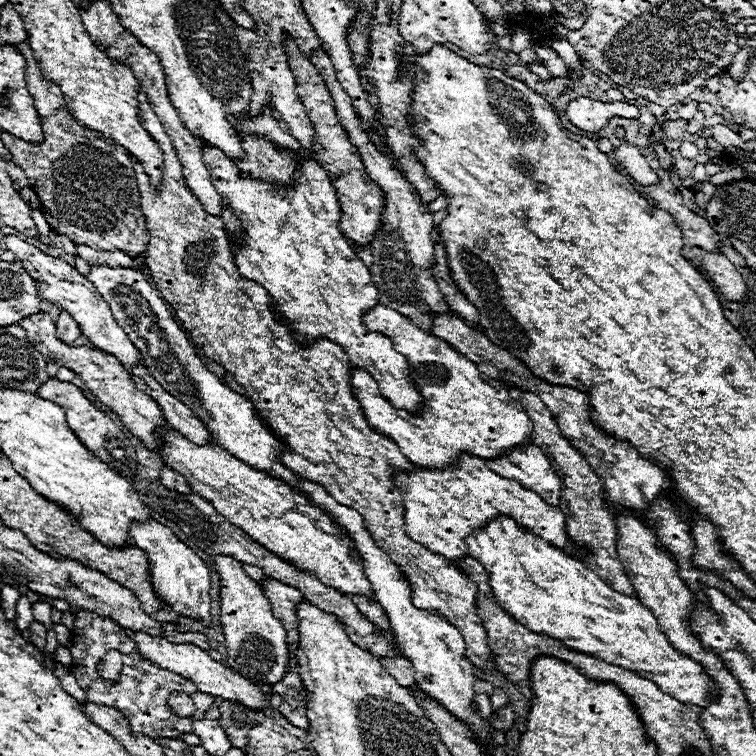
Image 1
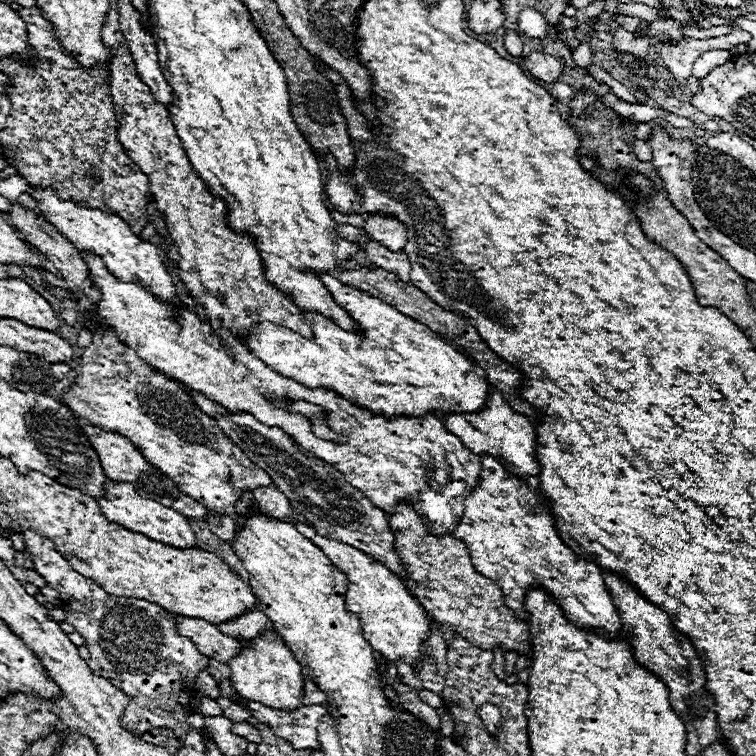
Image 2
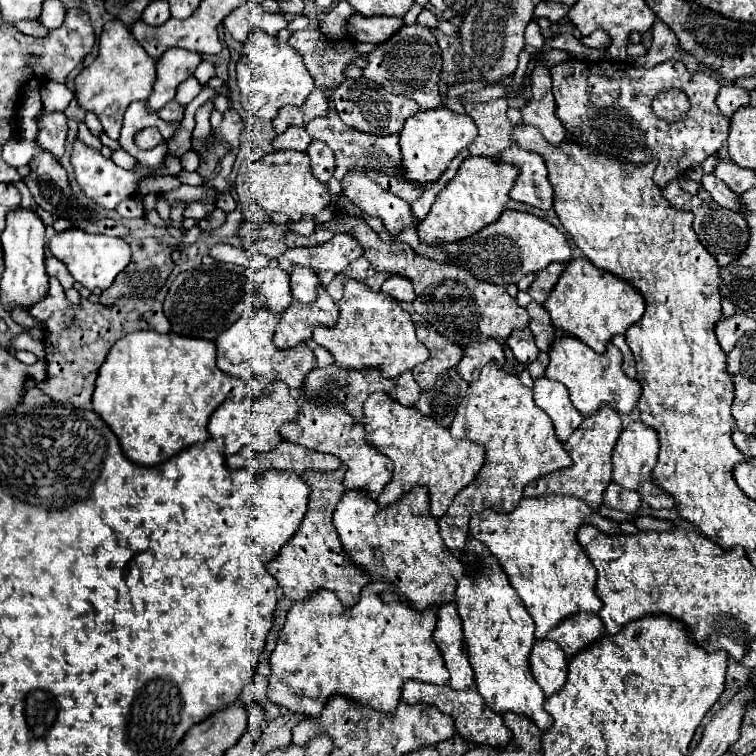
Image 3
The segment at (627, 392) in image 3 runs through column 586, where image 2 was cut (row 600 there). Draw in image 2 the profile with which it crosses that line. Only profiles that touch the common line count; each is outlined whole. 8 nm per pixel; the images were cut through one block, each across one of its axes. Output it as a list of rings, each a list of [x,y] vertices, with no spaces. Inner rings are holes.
[[[294,518],[294,522],[296,522],[296,528],[306,538],[314,540],[314,544],[326,552],[326,556],[332,560],[332,564],[348,576],[350,590],[346,592],[346,608],[350,608],[350,612],[358,614],[362,632],[364,632],[366,640],[370,640],[370,646],[378,654],[386,656],[390,662],[402,660],[402,662],[414,666],[420,658],[422,644],[428,640],[430,618],[428,618],[426,610],[410,596],[410,592],[406,590],[402,580],[394,572],[390,572],[386,566],[382,566],[378,560],[366,556],[364,552],[360,552],[348,544],[318,536],[314,532],[314,528],[308,526],[302,518]]]

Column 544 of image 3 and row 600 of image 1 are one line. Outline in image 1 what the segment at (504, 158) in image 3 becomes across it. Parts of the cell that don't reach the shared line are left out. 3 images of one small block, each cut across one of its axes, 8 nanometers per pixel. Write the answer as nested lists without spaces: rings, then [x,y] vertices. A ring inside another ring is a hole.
[[[154,518],[144,522],[134,520],[128,534],[150,556],[150,578],[158,596],[166,602],[166,610],[206,620],[206,626],[210,626],[210,568],[202,562],[202,558],[198,558],[192,548],[178,540],[168,526],[156,522]]]

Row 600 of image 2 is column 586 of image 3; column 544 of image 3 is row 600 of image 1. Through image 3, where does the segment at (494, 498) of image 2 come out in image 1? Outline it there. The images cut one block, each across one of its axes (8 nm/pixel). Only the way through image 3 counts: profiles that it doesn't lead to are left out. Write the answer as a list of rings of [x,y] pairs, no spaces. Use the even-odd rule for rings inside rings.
[[[494,516],[484,528],[466,536],[464,542],[468,544],[468,556],[476,558],[486,568],[498,606],[504,608],[518,624],[526,626],[530,632],[544,634],[548,638],[562,642],[570,650],[600,658],[606,664],[620,666],[646,680],[652,680],[654,684],[658,684],[662,692],[668,692],[672,698],[680,702],[702,706],[712,700],[710,678],[702,674],[702,666],[696,660],[672,648],[672,644],[668,642],[666,634],[660,632],[658,622],[648,608],[644,608],[636,598],[630,598],[626,594],[612,590],[582,562],[566,556],[564,550],[552,546],[544,538],[524,530],[522,526],[516,524],[514,518]]]

